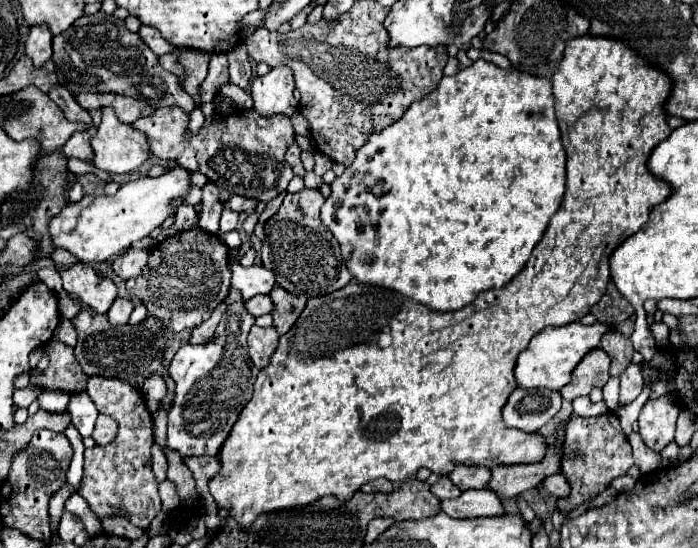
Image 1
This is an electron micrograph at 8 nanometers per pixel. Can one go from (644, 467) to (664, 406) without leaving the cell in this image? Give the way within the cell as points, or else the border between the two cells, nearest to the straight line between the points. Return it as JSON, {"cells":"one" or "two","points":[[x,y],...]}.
{"cells":"two","points":[[638,433],[641,436],[643,443],[645,443],[645,445],[647,445],[649,449],[652,449],[656,452],[660,452]]}

